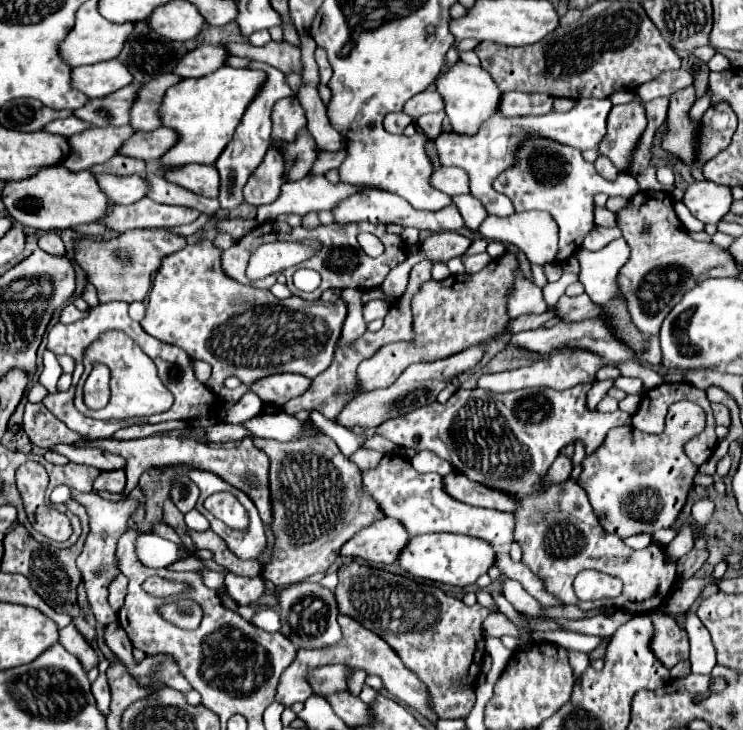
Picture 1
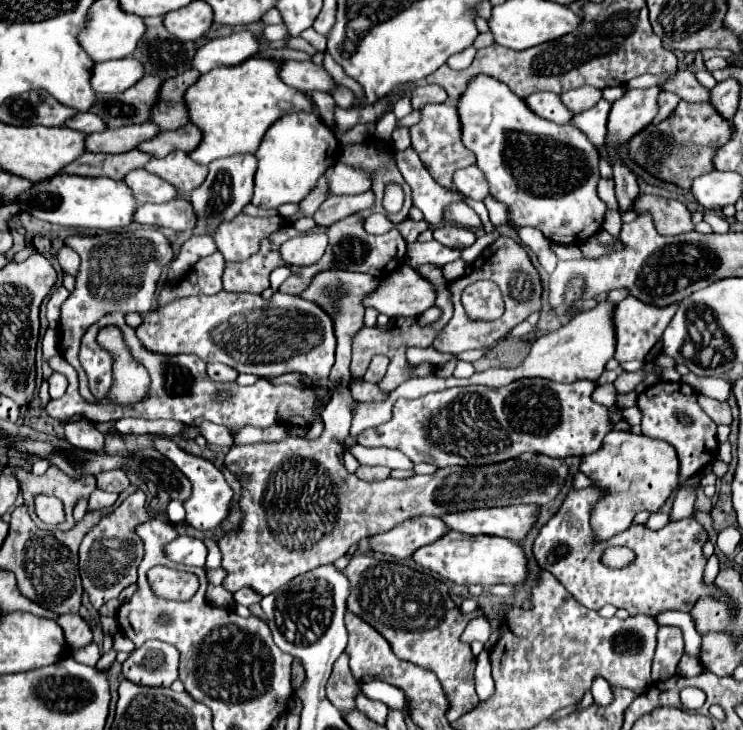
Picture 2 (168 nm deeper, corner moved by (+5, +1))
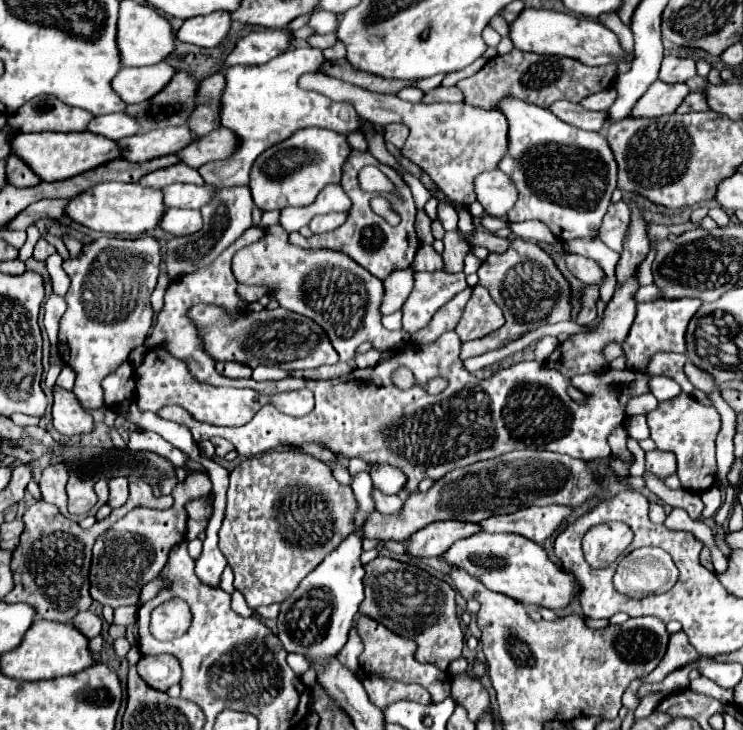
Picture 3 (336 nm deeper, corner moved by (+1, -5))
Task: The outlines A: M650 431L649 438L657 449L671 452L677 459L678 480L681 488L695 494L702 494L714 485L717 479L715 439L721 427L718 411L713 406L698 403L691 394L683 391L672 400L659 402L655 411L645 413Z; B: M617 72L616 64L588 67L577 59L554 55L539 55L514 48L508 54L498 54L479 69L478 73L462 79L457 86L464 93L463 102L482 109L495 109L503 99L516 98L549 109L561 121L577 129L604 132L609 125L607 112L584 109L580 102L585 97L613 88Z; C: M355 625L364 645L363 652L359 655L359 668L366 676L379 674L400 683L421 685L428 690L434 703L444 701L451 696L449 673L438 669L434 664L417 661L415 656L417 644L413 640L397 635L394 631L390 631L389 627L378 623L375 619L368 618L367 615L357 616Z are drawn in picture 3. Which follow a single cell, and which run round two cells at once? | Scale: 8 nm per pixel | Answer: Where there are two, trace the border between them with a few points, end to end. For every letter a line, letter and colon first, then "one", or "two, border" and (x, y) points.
A: one
B: two, border (579, 104), (560, 99), (556, 100), (549, 108)
C: one

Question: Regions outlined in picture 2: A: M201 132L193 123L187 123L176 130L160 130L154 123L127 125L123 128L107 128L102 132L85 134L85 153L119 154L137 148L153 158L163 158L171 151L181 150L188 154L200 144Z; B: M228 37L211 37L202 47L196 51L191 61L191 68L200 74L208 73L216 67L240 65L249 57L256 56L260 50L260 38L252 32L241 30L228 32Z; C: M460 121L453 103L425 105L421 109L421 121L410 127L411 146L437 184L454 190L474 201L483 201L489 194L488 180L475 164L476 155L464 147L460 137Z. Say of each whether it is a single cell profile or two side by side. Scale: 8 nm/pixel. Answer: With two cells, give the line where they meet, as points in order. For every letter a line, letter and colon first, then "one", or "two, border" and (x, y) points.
A: two, border (160, 131), (141, 142), (137, 147)
B: one
C: two, border (474, 164), (458, 168), (452, 174), (451, 178), (454, 189)

